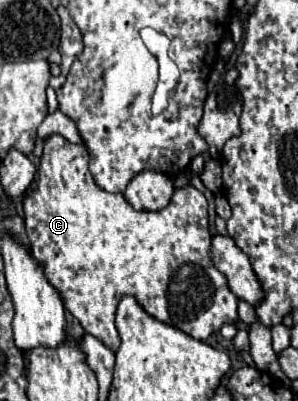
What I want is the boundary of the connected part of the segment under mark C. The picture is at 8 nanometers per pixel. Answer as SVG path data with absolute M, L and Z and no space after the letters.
M52 135L44 143L44 155L38 167L38 189L24 197L24 221L32 255L44 267L44 275L52 287L62 295L64 307L82 323L86 333L94 335L112 351L120 347L114 313L122 295L132 295L148 315L200 341L220 331L224 323L238 319L238 299L232 295L224 275L210 261L206 197L192 185L178 189L160 211L136 211L124 195L106 193L96 185L88 171L84 145L74 145L60 135Z

